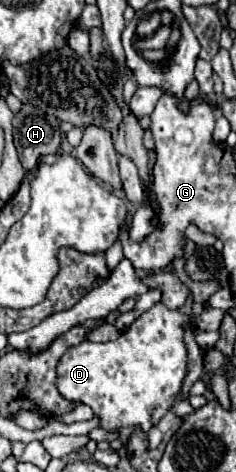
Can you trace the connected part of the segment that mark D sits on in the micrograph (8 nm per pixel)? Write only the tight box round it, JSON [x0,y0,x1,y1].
[56,303,188,449]

